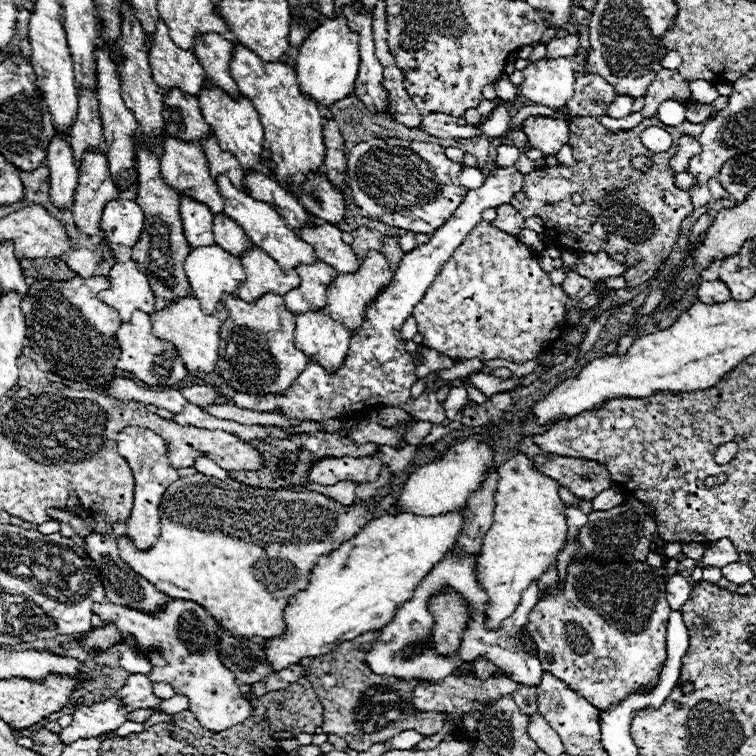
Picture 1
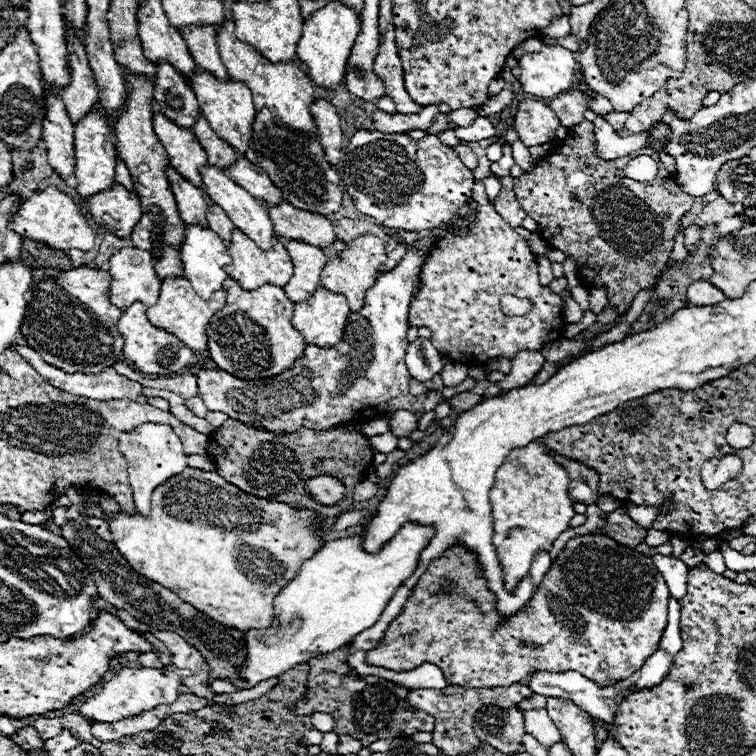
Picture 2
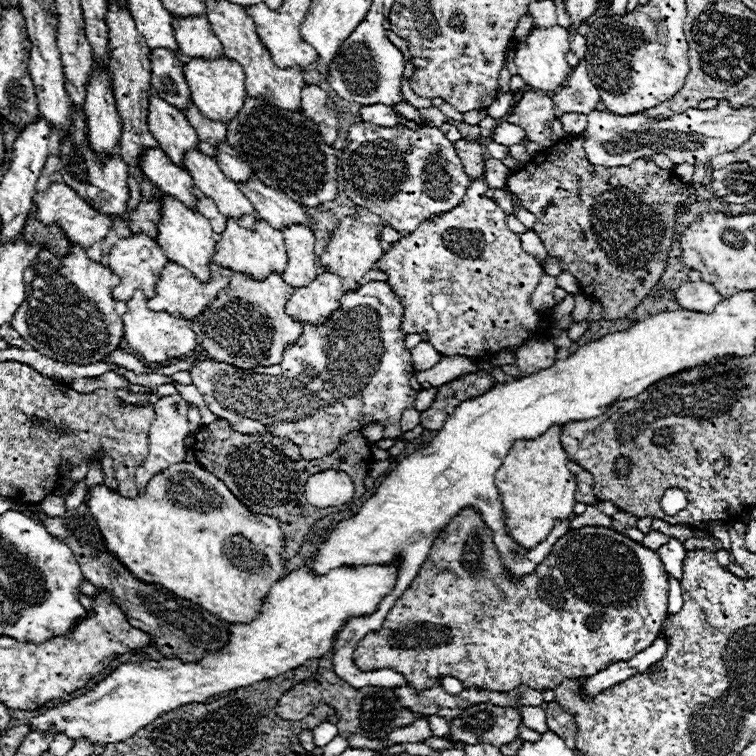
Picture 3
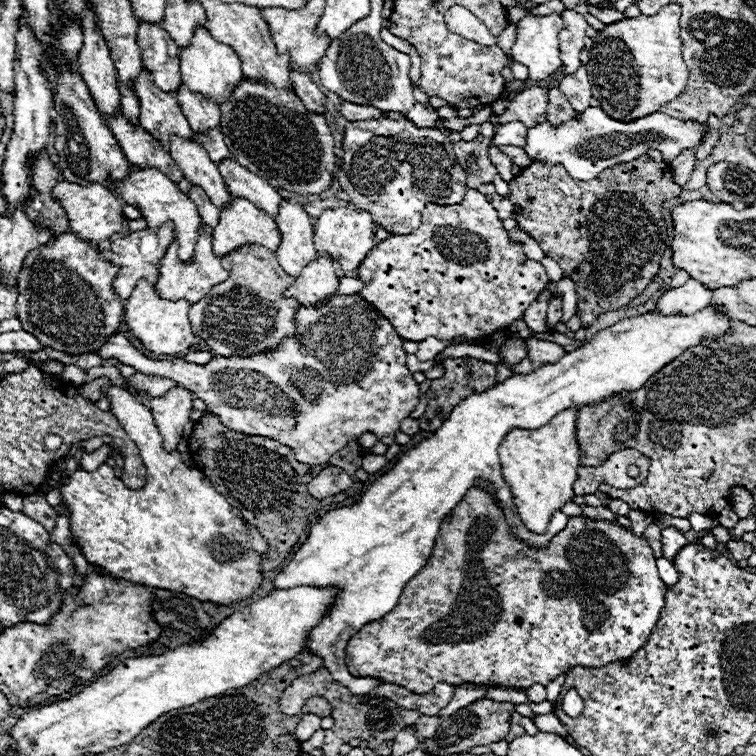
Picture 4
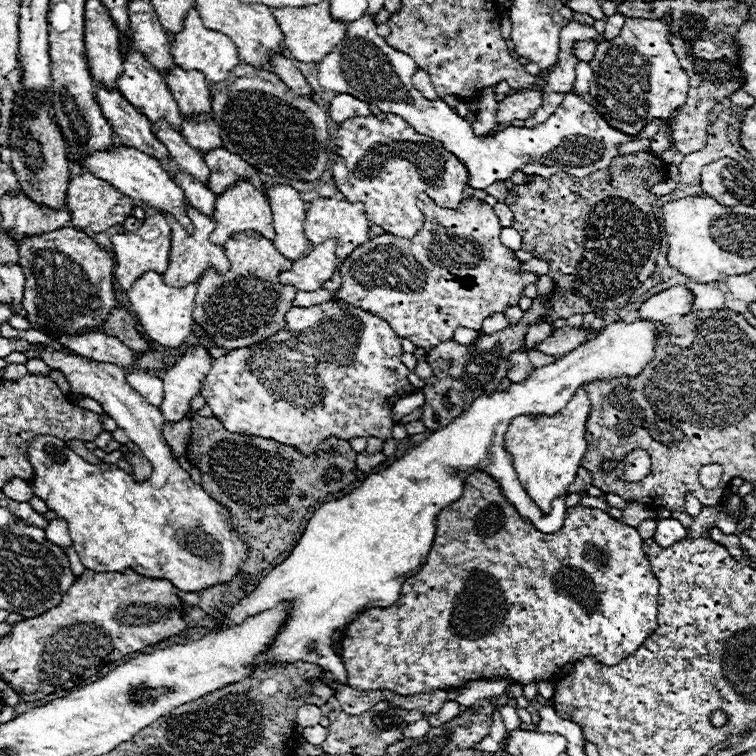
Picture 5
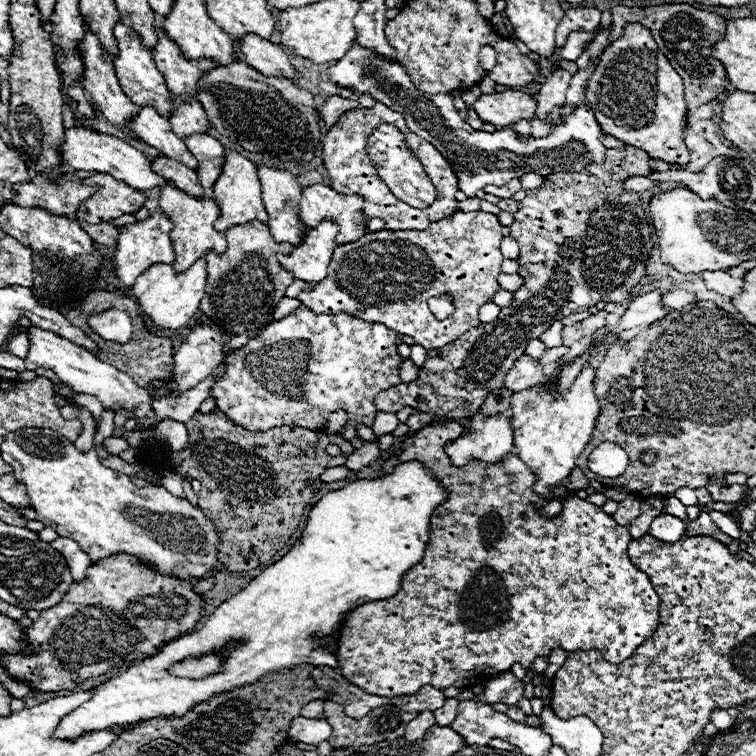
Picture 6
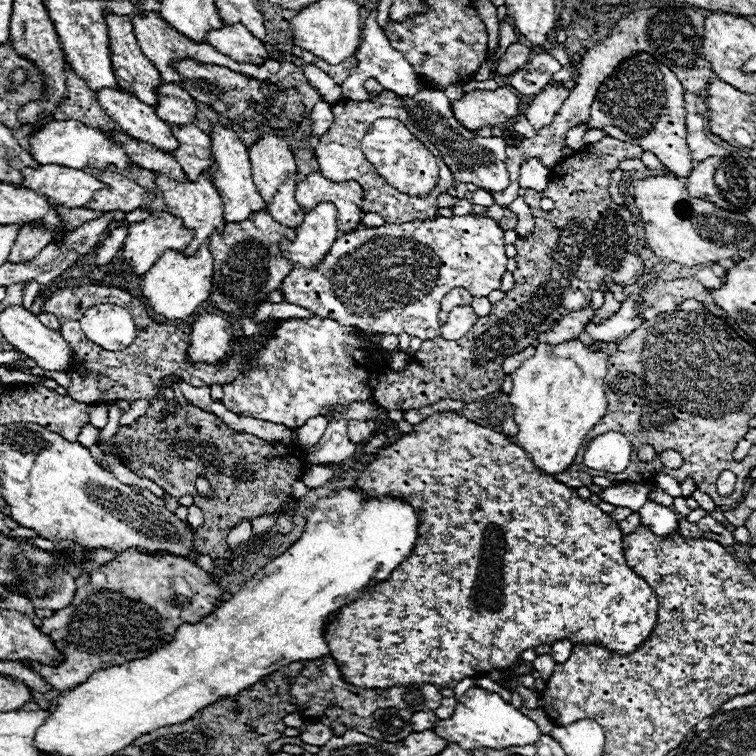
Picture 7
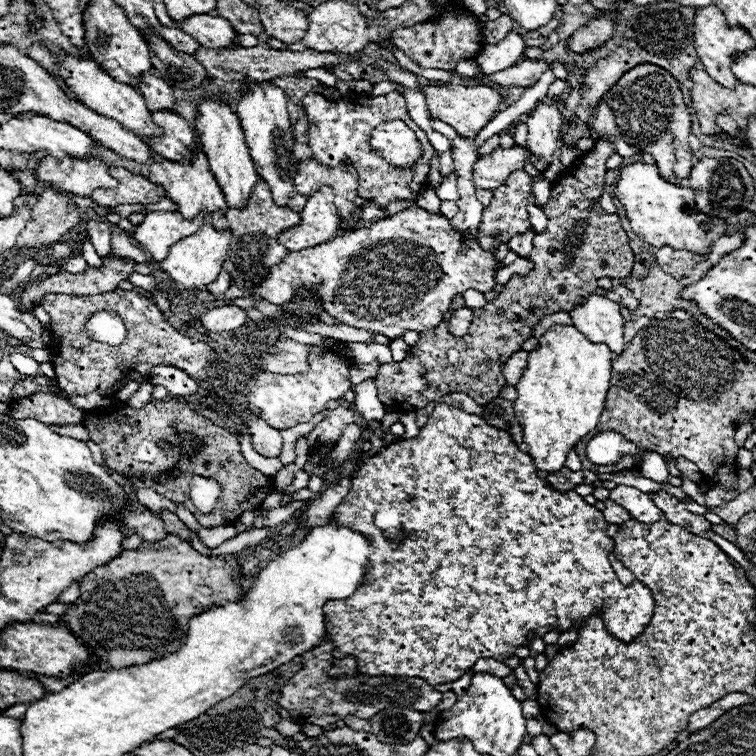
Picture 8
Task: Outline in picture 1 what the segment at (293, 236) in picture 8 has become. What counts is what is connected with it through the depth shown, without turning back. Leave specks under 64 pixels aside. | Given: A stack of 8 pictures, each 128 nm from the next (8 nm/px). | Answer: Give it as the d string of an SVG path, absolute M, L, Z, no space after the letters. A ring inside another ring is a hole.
M306 312L296 318L294 344L326 372L342 366L352 334L326 312Z

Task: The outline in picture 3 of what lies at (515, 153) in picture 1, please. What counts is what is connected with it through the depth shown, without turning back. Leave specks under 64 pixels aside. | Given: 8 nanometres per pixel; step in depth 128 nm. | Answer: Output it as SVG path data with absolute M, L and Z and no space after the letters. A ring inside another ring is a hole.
M488 158L486 160L484 176L486 176L486 182L488 182L490 188L494 188L494 190L496 188L504 188L506 180L510 178L510 174L512 174L512 168L502 164L500 160L496 160L496 158Z

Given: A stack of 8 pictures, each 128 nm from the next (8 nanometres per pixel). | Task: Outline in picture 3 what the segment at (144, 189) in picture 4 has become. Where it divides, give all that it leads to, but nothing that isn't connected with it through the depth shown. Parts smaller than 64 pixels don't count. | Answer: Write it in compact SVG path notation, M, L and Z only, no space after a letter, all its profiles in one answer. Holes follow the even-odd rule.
M168 194L162 198L162 218L158 224L158 244L162 246L168 260L176 262L178 266L186 268L190 274L194 274L200 282L210 280L210 262L216 250L216 234L210 228L210 222L198 214L182 206L178 200L170 198Z

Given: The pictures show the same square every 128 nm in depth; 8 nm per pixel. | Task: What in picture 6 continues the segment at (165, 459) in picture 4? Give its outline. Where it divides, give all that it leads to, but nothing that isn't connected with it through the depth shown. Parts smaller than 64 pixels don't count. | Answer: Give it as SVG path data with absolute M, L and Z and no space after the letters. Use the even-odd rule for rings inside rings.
M30 326L28 336L30 336L30 350L28 350L28 356L26 356L28 370L36 370L38 366L46 368L46 370L52 370L72 390L76 390L80 394L96 396L100 400L100 404L110 408L112 412L116 412L118 408L126 408L134 414L134 418L142 420L142 426L154 426L156 424L156 414L150 406L152 398L150 398L148 390L134 384L128 374L122 374L112 364L106 364L106 362L98 360L94 354L86 352L80 346L72 346L72 342L66 342L64 338L58 338L56 334L50 334L48 330L38 330L38 328ZM24 428L8 434L2 442L2 458L14 466L14 476L26 484L30 506L38 512L38 520L52 526L58 536L78 542L94 564L112 554L124 552L136 556L142 564L180 580L200 580L216 570L220 542L218 528L198 506L192 506L188 498L176 498L164 486L146 484L144 488L138 488L129 476L103 466L94 449L87 453L78 452L72 442L50 428Z

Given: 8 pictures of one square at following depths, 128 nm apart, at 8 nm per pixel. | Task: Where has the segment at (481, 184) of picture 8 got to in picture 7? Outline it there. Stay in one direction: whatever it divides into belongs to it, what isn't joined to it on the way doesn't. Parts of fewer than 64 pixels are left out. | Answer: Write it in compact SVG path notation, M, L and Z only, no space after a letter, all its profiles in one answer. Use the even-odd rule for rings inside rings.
M648 8L648 10L636 10L636 12L624 14L624 18L620 18L616 22L616 26L612 26L608 30L608 36L602 38L600 42L596 42L582 58L578 78L576 78L576 88L570 90L570 96L566 98L566 102L554 116L554 122L550 126L544 126L542 130L538 130L538 134L534 138L526 138L526 140L518 142L516 146L508 146L508 150L506 150L508 164L506 166L508 166L510 184L502 192L491 193L495 203L507 206L518 197L519 185L516 183L522 158L526 158L526 156L540 158L540 162L548 168L552 168L554 164L560 162L566 130L570 130L570 126L578 126L578 122L588 122L590 104L594 100L598 86L606 80L606 74L610 74L610 70L614 70L614 66L618 66L618 62L622 62L622 58L628 58L630 54L636 54L636 52L654 54L654 58L662 60L666 66L670 66L670 70L674 70L674 74L678 76L678 80L682 82L686 92L690 92L694 96L700 96L700 94L706 96L708 84L718 76L714 74L710 62L706 62L702 58L700 46L702 46L702 36L704 36L704 22L706 22L706 18L692 8Z

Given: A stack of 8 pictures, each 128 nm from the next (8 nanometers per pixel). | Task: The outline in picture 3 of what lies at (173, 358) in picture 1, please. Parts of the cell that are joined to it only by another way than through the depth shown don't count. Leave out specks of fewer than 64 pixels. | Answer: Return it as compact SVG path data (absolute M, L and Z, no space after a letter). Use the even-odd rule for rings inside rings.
M138 290L128 300L128 312L122 318L124 324L124 340L128 342L128 348L136 352L138 358L142 358L146 364L162 364L172 358L184 358L186 354L192 354L196 348L196 336L188 322L178 316L168 314L154 314L146 308L146 296Z

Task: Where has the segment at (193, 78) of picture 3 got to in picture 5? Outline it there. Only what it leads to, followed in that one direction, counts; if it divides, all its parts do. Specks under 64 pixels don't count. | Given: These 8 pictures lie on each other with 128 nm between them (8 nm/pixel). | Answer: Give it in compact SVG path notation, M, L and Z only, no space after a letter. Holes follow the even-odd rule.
M192 8L184 20L184 28L182 32L178 32L174 36L174 48L172 48L172 54L174 54L174 64L182 70L198 70L204 74L206 82L210 86L222 82L228 78L230 70L236 68L240 64L240 58L238 58L238 50L236 46L232 44L232 40L224 34L218 34L218 32L212 32L208 30L202 20L200 20L200 14Z

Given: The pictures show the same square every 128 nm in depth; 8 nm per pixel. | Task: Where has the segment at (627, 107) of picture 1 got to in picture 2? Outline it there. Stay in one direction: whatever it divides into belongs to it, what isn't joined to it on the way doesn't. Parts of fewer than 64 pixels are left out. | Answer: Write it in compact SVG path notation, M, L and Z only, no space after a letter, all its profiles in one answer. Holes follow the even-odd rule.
M596 94L596 100L590 100L588 106L590 106L592 112L596 112L596 114L600 114L600 116L606 116L606 114L614 112L614 108L610 106L610 102L608 102L604 96L600 96L600 94Z

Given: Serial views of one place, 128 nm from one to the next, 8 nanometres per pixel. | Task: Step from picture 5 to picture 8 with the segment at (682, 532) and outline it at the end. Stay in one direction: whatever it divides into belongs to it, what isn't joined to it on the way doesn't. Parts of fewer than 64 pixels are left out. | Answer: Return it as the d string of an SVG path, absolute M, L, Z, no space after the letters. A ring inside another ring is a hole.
M616 486L610 494L610 498L614 502L618 502L620 506L624 506L632 520L638 520L638 522L644 522L644 524L654 524L658 520L664 518L662 510L658 510L658 506L652 502L652 498L636 488L630 488L630 486Z

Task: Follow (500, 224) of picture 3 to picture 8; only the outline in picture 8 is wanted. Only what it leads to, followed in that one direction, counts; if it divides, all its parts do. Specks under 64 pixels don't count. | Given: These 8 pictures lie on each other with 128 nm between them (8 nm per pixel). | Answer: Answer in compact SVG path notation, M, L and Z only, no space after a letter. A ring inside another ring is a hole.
M388 120L378 124L370 136L372 150L396 168L412 170L416 160L424 154L416 134L402 120ZM408 208L380 222L364 226L360 230L348 230L330 242L316 246L314 250L302 250L298 254L288 254L286 262L274 266L266 276L266 282L258 286L256 294L278 306L292 304L300 290L306 290L322 306L326 314L342 324L362 328L368 332L378 332L388 338L402 336L408 330L428 332L442 322L446 314L446 302L452 296L462 294L468 288L478 292L490 292L496 286L494 274L502 268L496 254L484 250L478 242L478 234L462 236L454 230L448 218L440 214L430 214L422 208ZM462 306L462 308L454 310L454 314L448 322L448 330L450 330L452 336L464 336L468 332L470 324L472 324L472 310Z

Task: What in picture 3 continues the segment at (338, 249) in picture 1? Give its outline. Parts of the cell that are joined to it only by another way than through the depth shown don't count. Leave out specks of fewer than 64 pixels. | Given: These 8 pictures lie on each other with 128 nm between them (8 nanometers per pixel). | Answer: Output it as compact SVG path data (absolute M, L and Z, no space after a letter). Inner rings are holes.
M258 178L242 182L242 192L246 192L246 198L250 198L258 216L274 226L274 230L284 230L292 224L314 226L314 218L306 214L298 202L278 190L272 190L270 186L264 186Z

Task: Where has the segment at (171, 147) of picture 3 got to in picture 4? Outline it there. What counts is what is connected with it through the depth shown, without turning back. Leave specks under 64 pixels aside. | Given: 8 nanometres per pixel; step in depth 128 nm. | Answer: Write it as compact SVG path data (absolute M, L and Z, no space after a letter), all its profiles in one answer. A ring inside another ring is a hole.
M148 72L140 74L134 84L140 98L140 124L160 142L166 152L170 152L172 134L180 138L192 138L190 124L172 94L156 88Z

